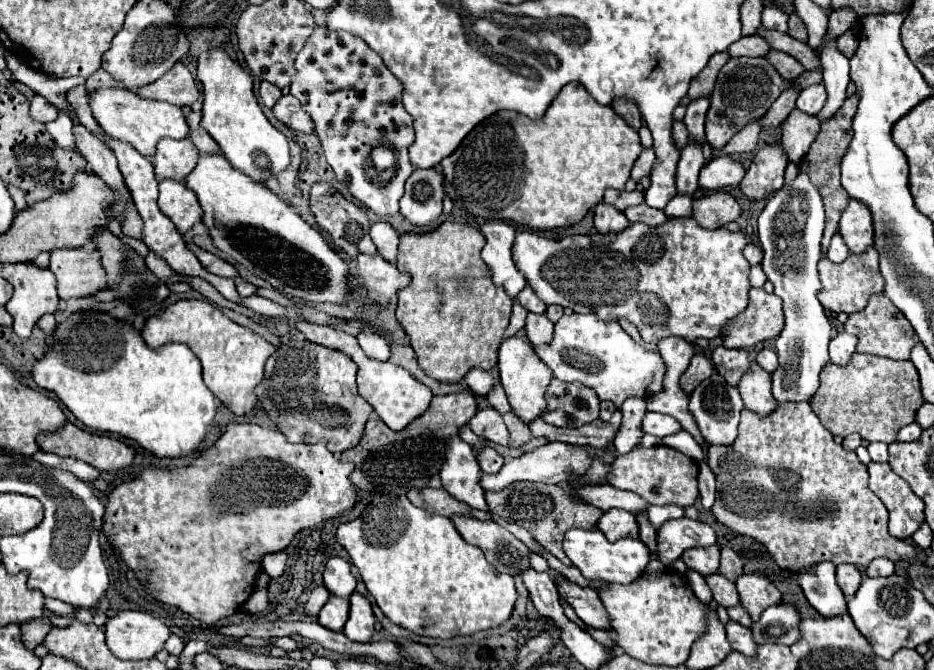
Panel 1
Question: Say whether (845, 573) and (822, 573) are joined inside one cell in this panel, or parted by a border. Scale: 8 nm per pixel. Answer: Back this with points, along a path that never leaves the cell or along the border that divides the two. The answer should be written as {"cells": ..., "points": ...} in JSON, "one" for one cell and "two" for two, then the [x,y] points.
{"cells":"two","points":[[836,565],[835,577],[838,586],[840,586],[840,588],[842,589],[845,599],[848,600]]}

